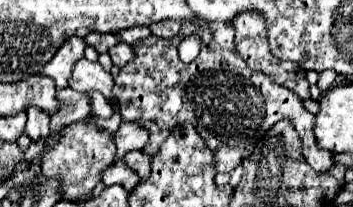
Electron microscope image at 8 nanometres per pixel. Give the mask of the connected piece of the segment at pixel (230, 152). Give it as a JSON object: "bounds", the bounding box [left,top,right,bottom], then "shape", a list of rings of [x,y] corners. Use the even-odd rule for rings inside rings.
{"bounds":[113,22,333,172],"shape":[[[185,22],[175,38],[165,40],[149,36],[145,40],[137,40],[131,48],[135,58],[121,68],[115,78],[113,94],[125,122],[147,122],[143,126],[149,128],[151,138],[143,148],[145,154],[155,154],[165,138],[181,126],[181,122],[193,122],[195,130],[215,154],[217,172],[231,172],[253,152],[255,144],[277,120],[289,118],[303,140],[303,156],[309,166],[319,172],[333,166],[331,152],[317,146],[317,138],[313,134],[315,116],[303,106],[303,100],[297,98],[297,94],[277,86],[269,76],[245,66],[245,60],[237,54],[235,30],[229,22],[213,22],[209,26]],[[189,34],[197,34],[201,38],[201,52],[197,56],[199,68],[195,68],[195,74],[191,74],[189,64],[181,62],[177,52],[177,46]]]}

